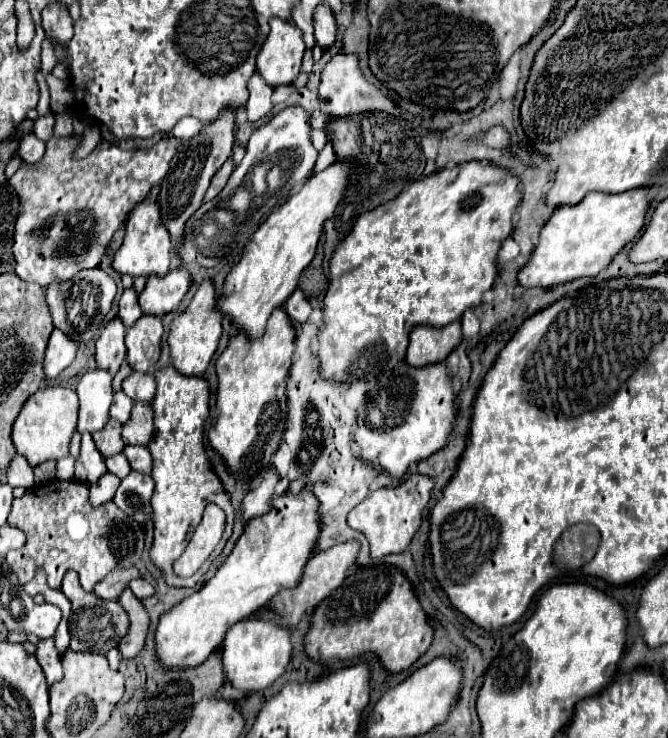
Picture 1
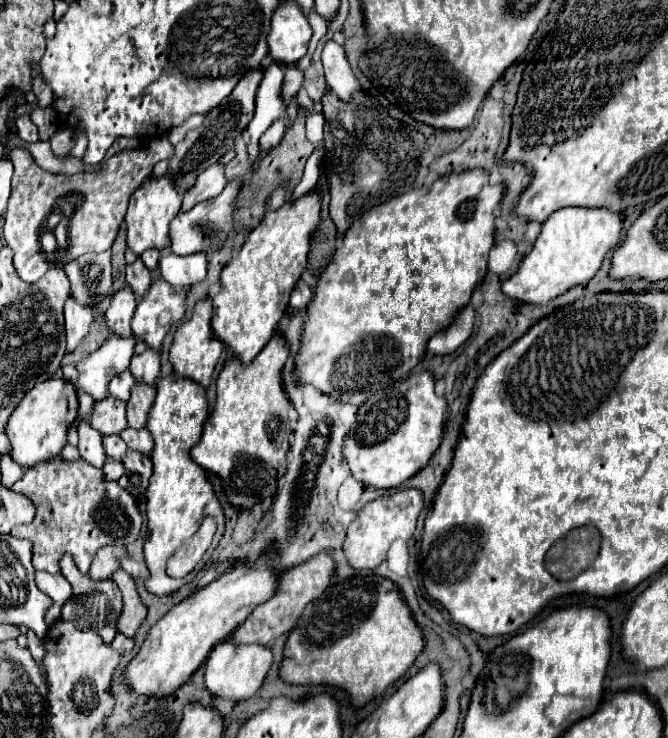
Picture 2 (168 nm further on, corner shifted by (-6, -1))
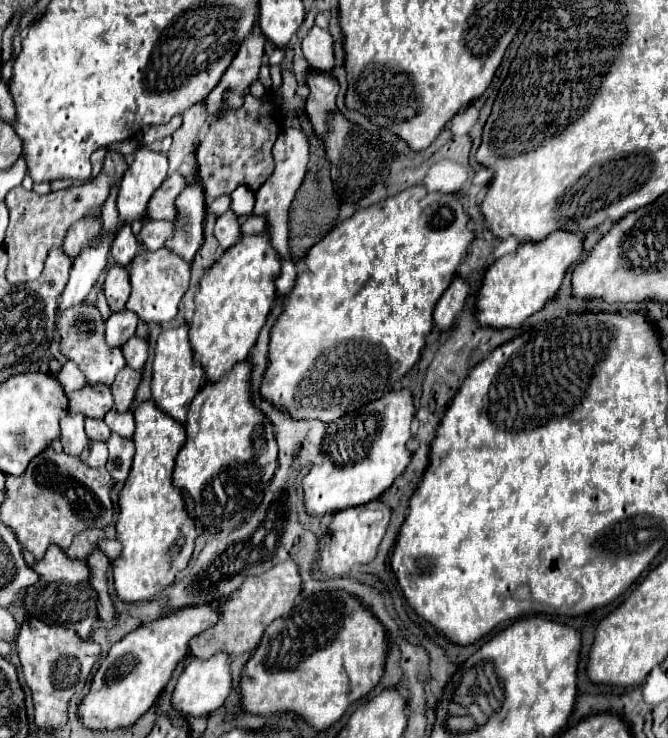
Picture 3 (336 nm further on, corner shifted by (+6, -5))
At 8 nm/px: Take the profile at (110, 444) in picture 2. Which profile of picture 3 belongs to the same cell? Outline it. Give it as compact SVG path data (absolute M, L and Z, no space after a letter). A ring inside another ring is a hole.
M86 419L86 433L92 441L106 441L110 437L110 429L100 419Z

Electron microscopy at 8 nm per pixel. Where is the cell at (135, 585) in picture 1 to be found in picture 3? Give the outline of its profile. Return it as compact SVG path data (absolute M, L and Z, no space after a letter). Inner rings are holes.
M104 539L104 541L100 541L100 551L102 551L110 561L116 561L116 559L120 557L122 545L120 545L116 539Z

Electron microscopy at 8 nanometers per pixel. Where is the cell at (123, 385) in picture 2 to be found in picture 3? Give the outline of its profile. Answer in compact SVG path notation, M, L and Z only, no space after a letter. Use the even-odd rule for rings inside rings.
M80 303L80 305L76 305L76 309L68 309L56 317L56 329L60 335L62 353L80 365L88 383L92 383L92 385L102 383L102 385L110 387L114 377L120 373L120 369L124 369L126 363L124 363L124 355L120 349L112 349L112 347L104 345L104 323L100 319L98 309L92 305Z

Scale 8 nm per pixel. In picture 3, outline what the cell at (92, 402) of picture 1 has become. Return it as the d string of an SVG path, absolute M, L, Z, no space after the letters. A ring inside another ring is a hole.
M124 309L124 313L112 313L110 319L106 321L106 331L104 331L104 341L110 347L122 347L134 333L138 327L138 317L134 313L128 313Z

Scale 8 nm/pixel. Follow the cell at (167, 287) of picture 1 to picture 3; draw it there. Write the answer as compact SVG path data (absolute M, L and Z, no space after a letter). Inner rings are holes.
M194 181L184 195L180 195L180 217L176 219L178 233L172 241L166 241L164 247L170 249L174 255L190 263L204 241L202 231L204 221L204 189L198 181Z

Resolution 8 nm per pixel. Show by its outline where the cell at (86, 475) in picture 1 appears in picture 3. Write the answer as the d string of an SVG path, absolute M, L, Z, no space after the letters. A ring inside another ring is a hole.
M66 415L64 421L60 421L60 429L62 429L62 445L64 445L64 453L72 455L72 457L80 457L88 445L90 445L90 439L84 431L84 417L78 415Z

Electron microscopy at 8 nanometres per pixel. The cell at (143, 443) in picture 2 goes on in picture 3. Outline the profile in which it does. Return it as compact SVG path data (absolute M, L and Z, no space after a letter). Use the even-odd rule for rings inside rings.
M112 409L112 411L106 413L104 423L110 427L112 433L118 433L120 437L126 437L126 439L132 439L132 433L136 431L136 423L134 423L132 411L128 411L128 413L116 413Z

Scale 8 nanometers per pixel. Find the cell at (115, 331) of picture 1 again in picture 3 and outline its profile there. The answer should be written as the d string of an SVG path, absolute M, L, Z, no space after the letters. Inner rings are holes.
M114 265L104 281L104 295L108 299L110 311L118 313L124 311L124 305L130 295L130 281L128 281L128 269L120 269L120 265Z

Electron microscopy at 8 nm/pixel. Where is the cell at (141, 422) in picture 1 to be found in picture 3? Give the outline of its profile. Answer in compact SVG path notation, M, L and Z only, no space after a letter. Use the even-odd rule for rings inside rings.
M122 369L120 375L116 375L116 381L112 383L112 397L114 397L114 407L120 413L130 411L136 395L136 387L140 383L140 373L134 369Z

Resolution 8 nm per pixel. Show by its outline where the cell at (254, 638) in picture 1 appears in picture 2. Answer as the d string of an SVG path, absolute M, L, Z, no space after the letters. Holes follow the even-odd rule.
M222 641L210 651L204 665L204 687L210 695L230 701L244 701L264 683L264 677L272 665L272 651L266 645L234 645L232 641Z

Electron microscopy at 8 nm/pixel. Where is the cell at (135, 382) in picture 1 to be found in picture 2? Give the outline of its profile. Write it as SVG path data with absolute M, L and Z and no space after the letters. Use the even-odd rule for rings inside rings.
M146 349L140 355L132 357L130 363L130 371L134 375L136 381L144 381L144 383L156 383L160 377L160 355L156 349Z

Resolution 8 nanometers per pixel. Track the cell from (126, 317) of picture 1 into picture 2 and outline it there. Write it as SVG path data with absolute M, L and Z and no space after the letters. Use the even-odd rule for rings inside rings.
M136 257L134 263L126 263L126 283L132 287L136 295L144 295L150 289L152 283L152 273L146 269L140 257Z

